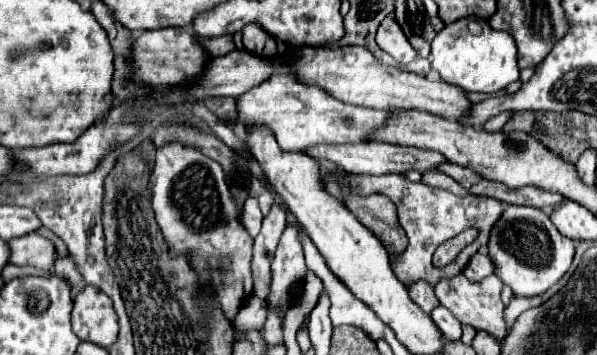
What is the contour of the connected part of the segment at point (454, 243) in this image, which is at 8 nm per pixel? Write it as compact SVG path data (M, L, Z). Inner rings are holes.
M466 229L466 231L462 231L460 235L444 241L444 243L436 249L436 253L434 253L434 265L436 265L436 267L444 267L446 263L450 263L450 261L460 253L462 247L466 247L468 243L474 241L476 233L478 233L476 229Z

